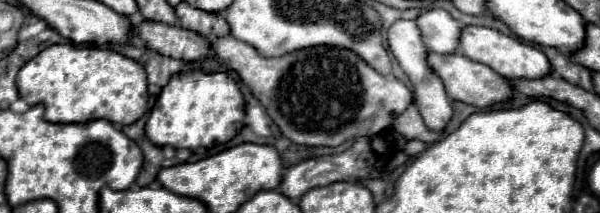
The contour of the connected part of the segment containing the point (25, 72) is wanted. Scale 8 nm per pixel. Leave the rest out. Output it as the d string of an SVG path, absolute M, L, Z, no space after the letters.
M71 43L51 45L43 49L37 57L33 57L29 63L25 63L17 73L17 89L21 99L25 99L29 105L41 103L45 107L45 119L51 123L87 123L95 119L107 119L111 123L131 125L147 113L149 103L147 77L137 61L127 59L111 49L77 47Z

